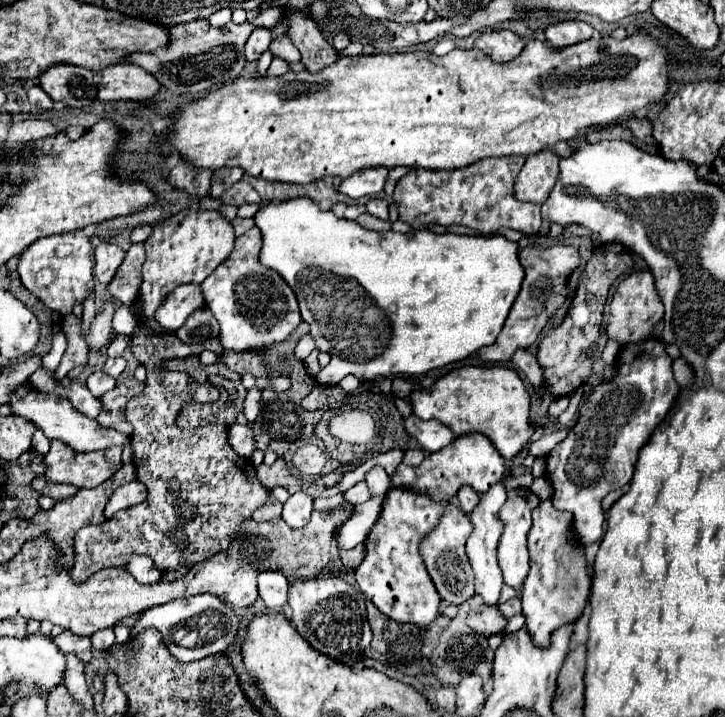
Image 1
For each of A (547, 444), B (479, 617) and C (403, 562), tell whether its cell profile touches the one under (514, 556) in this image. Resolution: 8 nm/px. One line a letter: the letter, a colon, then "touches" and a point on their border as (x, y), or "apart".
A: apart
B: apart
C: apart

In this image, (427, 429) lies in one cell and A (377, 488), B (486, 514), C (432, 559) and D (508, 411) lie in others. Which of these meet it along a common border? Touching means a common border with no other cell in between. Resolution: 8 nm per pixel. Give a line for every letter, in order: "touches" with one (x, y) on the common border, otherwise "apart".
A: apart
B: apart
C: apart
D: touches (434, 418)

